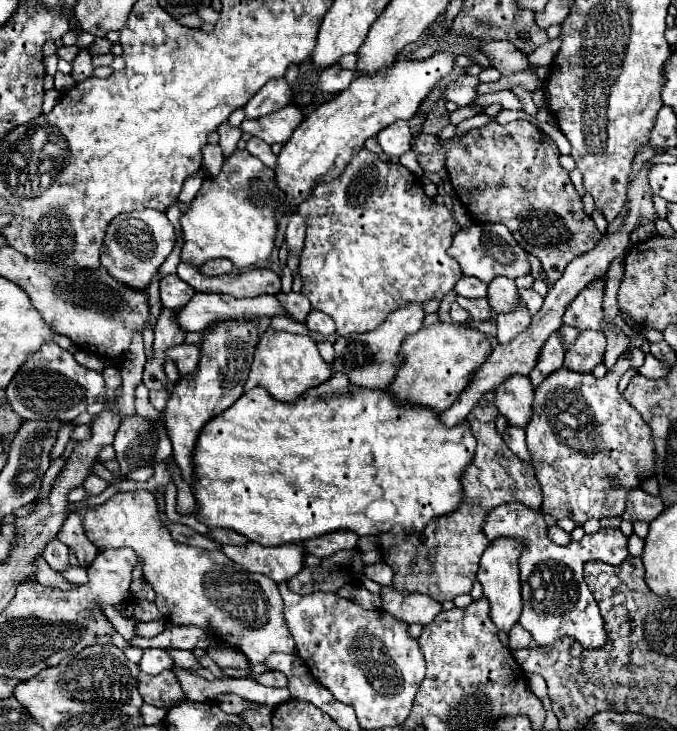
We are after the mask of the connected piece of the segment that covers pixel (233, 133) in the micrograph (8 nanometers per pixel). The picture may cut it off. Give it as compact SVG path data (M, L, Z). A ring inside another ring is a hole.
M221 123L217 133L219 133L219 147L223 149L223 157L227 159L235 151L237 141L241 139L241 131L237 127L229 127L229 123Z

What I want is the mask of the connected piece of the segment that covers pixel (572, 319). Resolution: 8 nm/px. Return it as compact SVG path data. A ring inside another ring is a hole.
M593 281L573 303L567 307L563 315L563 323L571 325L575 329L593 329L593 331L605 331L609 329L605 323L605 315L601 309L601 299L603 299L603 281Z

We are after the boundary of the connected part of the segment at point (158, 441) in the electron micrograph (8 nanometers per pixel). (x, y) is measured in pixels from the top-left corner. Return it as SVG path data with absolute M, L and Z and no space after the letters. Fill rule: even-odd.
M139 415L123 417L113 447L121 465L121 475L171 457L171 441L165 427Z

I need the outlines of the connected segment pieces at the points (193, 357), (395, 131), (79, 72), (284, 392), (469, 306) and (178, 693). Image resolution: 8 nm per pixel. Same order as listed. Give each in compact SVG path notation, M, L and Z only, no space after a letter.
M189 343L169 347L169 351L165 351L165 359L173 361L177 365L181 377L195 375L197 367L199 367L199 355L201 355L201 347L199 345L189 345Z
M395 121L391 123L389 127L385 127L379 135L377 135L377 141L383 149L383 153L387 153L389 157L401 157L403 153L411 151L411 141L413 141L413 135L411 135L411 129L407 125L407 121Z
M81 49L71 65L71 75L76 83L93 76L94 66L88 49Z
M267 329L255 347L255 359L247 377L245 389L263 387L279 401L295 401L303 391L327 381L333 375L329 363L325 363L317 351L317 343L307 335L295 335L287 331Z
M457 297L457 303L469 313L469 317L473 321L493 321L495 313L489 307L487 299L465 299L465 297Z
M163 671L161 675L145 675L139 673L139 685L137 685L141 697L145 703L157 705L157 707L173 707L179 701L185 699L179 681L175 679L173 671Z

